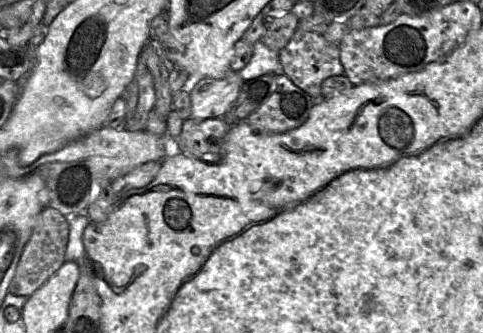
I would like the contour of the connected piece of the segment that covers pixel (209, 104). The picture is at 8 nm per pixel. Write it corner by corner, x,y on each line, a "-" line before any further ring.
233,70
222,79
201,79
191,91
191,118
223,118
233,108
243,84
243,78

